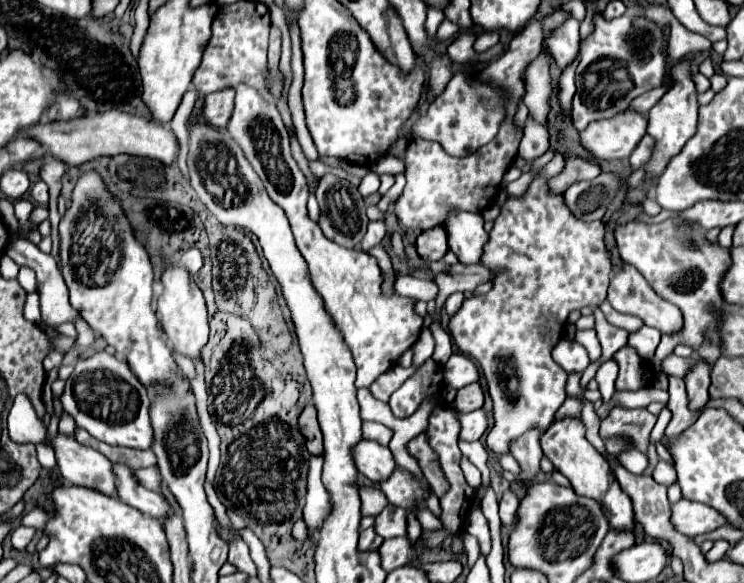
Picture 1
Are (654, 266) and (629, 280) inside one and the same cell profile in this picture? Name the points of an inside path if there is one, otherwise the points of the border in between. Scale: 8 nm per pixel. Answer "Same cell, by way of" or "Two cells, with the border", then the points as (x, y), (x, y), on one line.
Two cells, with the border (624, 263), (634, 266), (643, 275), (643, 278), (648, 280), (649, 286), (661, 298), (678, 306), (679, 310), (682, 310), (683, 313)

